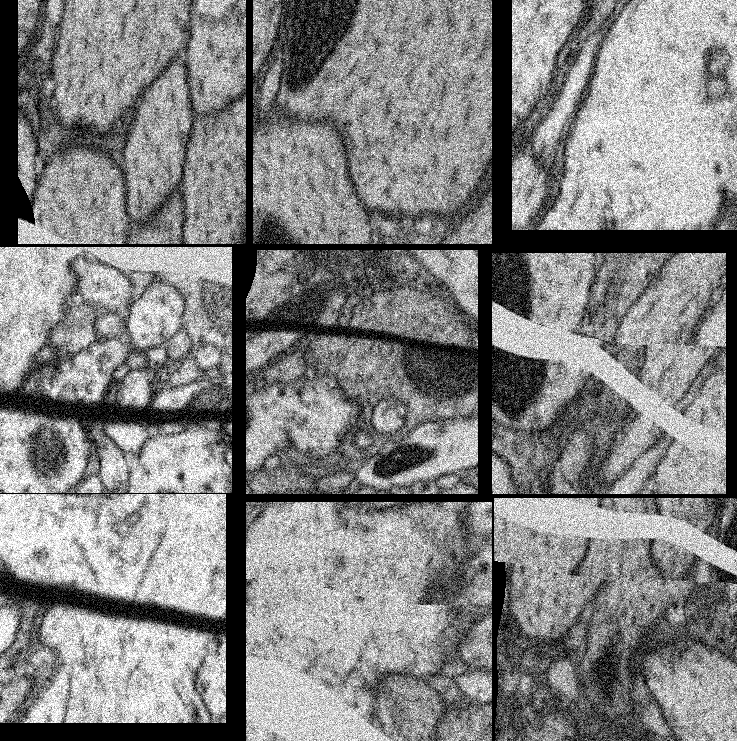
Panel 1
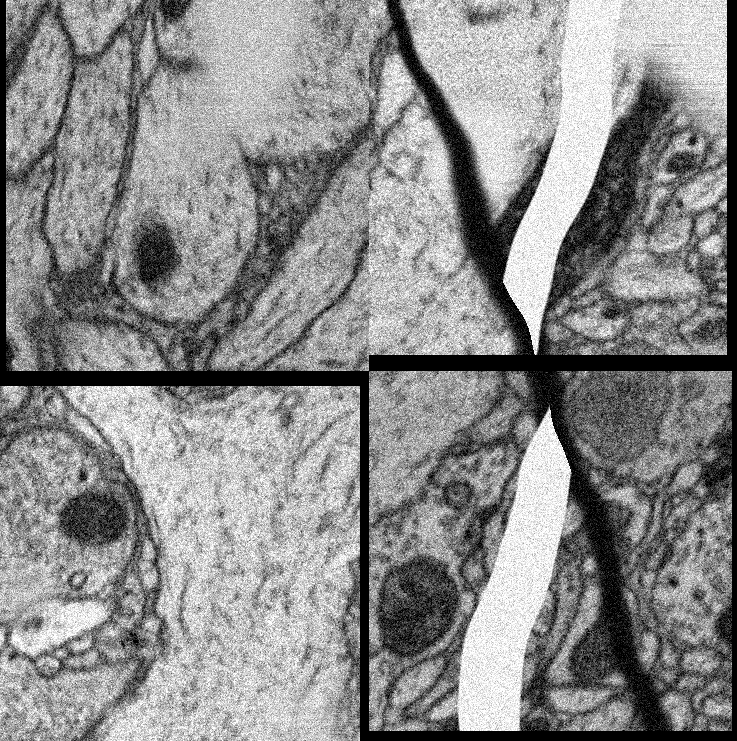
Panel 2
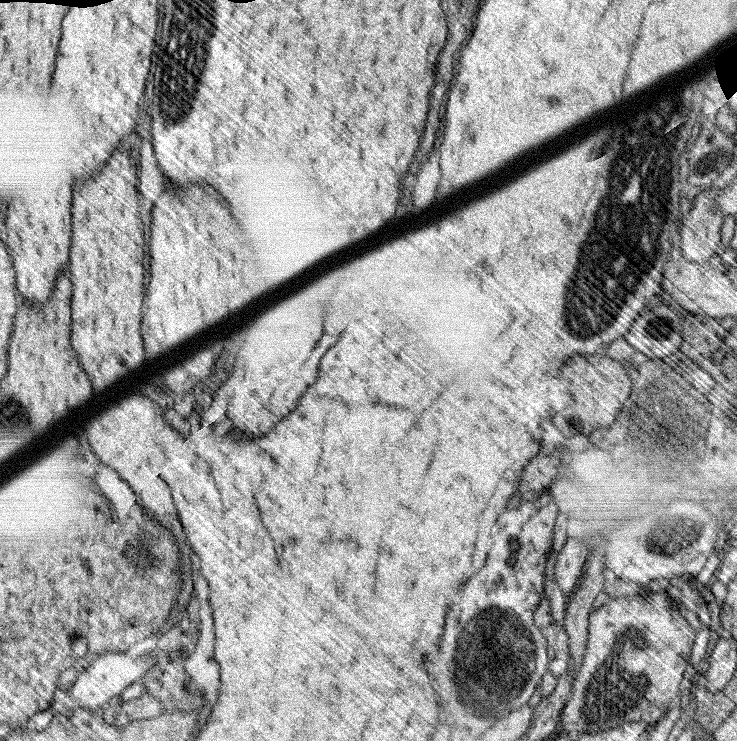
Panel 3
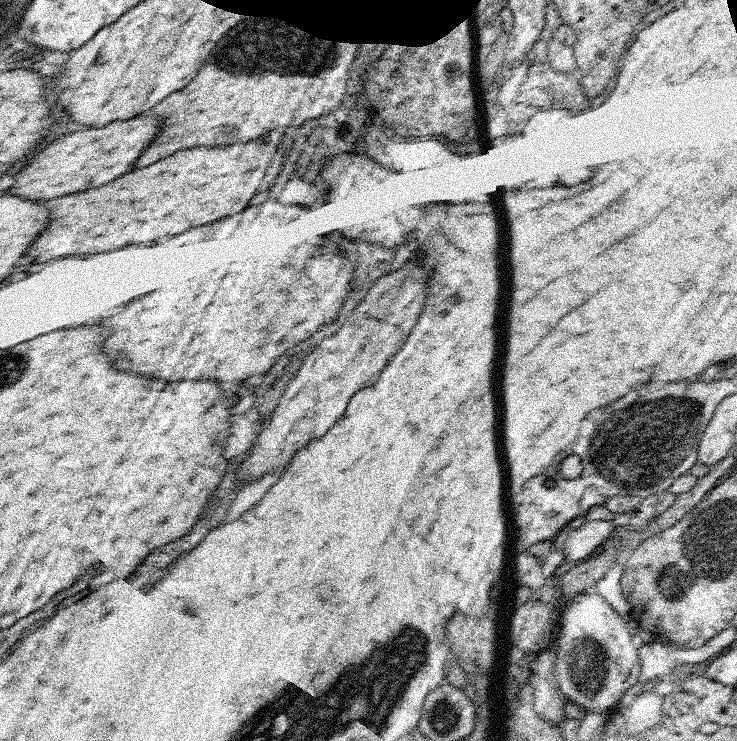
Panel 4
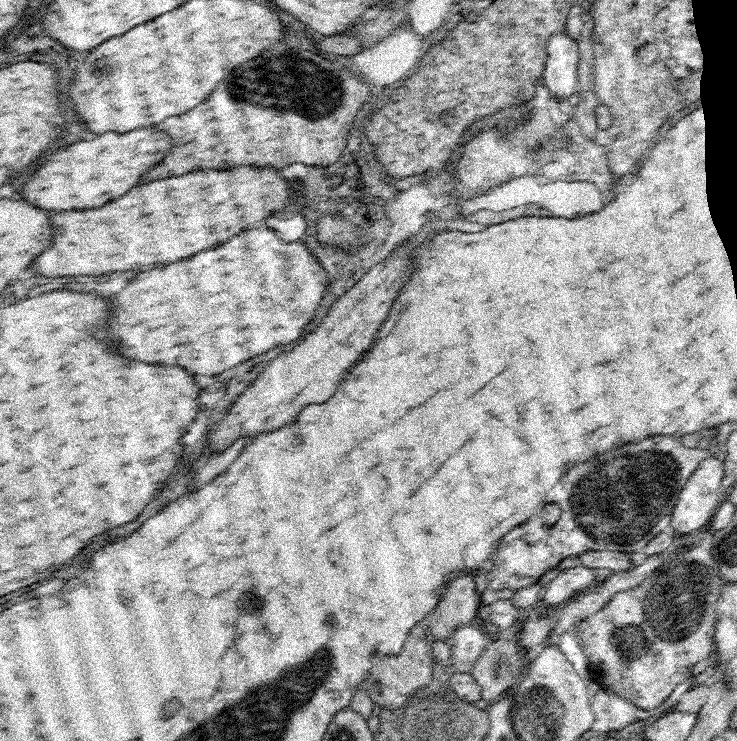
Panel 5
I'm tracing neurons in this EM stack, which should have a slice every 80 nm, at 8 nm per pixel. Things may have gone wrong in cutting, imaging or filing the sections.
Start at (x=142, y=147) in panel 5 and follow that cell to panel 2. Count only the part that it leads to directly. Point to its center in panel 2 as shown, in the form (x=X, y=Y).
(x=32, y=109)

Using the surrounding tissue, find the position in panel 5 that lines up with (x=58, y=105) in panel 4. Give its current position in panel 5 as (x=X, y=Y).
(x=56, y=107)

